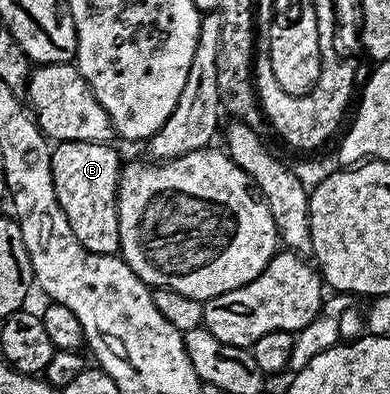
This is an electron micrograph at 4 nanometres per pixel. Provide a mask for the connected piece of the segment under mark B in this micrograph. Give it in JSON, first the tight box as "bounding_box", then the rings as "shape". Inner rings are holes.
{"bounding_box":[52,141,122,254],"shape":[[[62,141],[52,149],[52,174],[54,191],[60,204],[60,210],[66,215],[74,235],[89,253],[115,254],[120,247],[120,216],[118,215],[118,190],[122,160],[108,143],[86,143],[85,141]]]}

